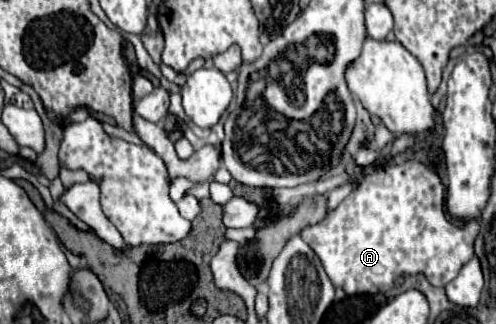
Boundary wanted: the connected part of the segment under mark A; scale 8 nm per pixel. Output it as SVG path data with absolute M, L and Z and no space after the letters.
M405 161L401 165L385 165L379 171L367 175L321 223L305 227L301 231L303 241L317 253L325 273L335 287L343 287L347 295L385 293L393 287L399 275L423 273L433 287L445 287L459 269L473 257L473 243L479 235L479 221L473 219L467 225L453 225L445 215L443 183L435 171L421 163Z

